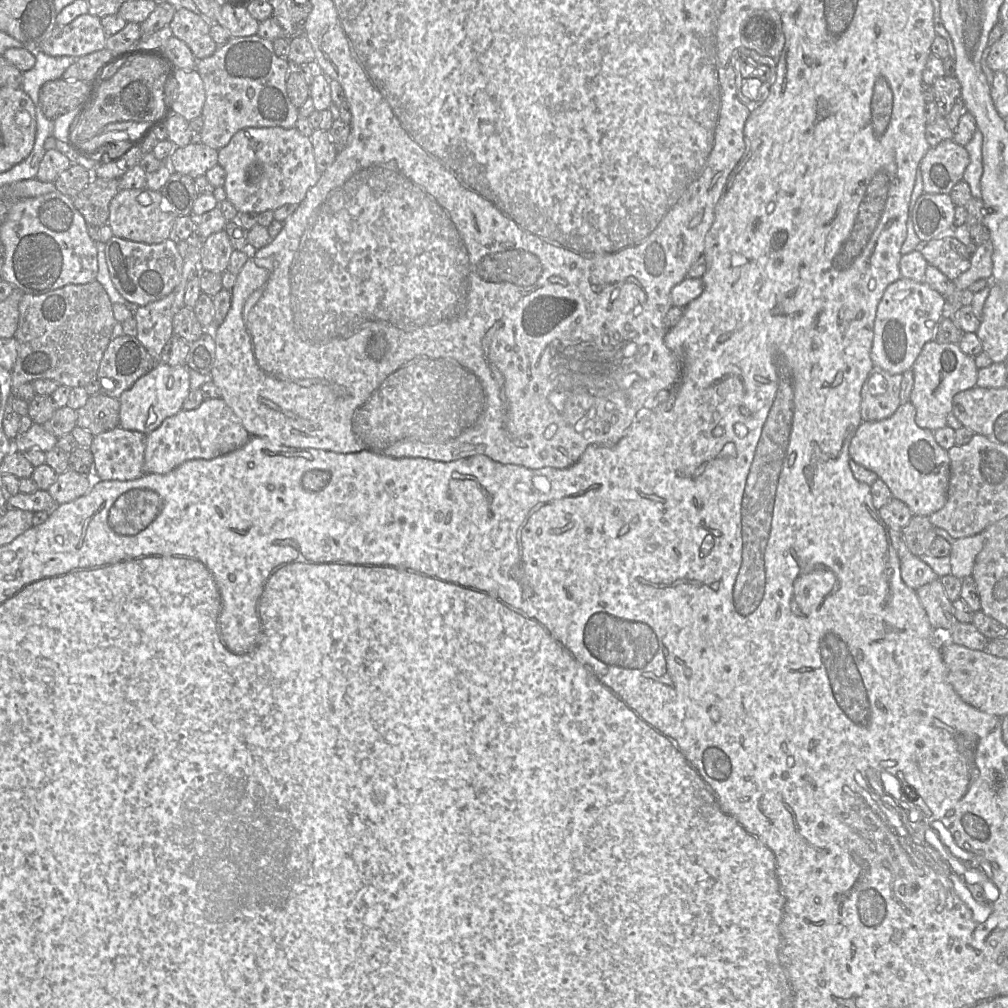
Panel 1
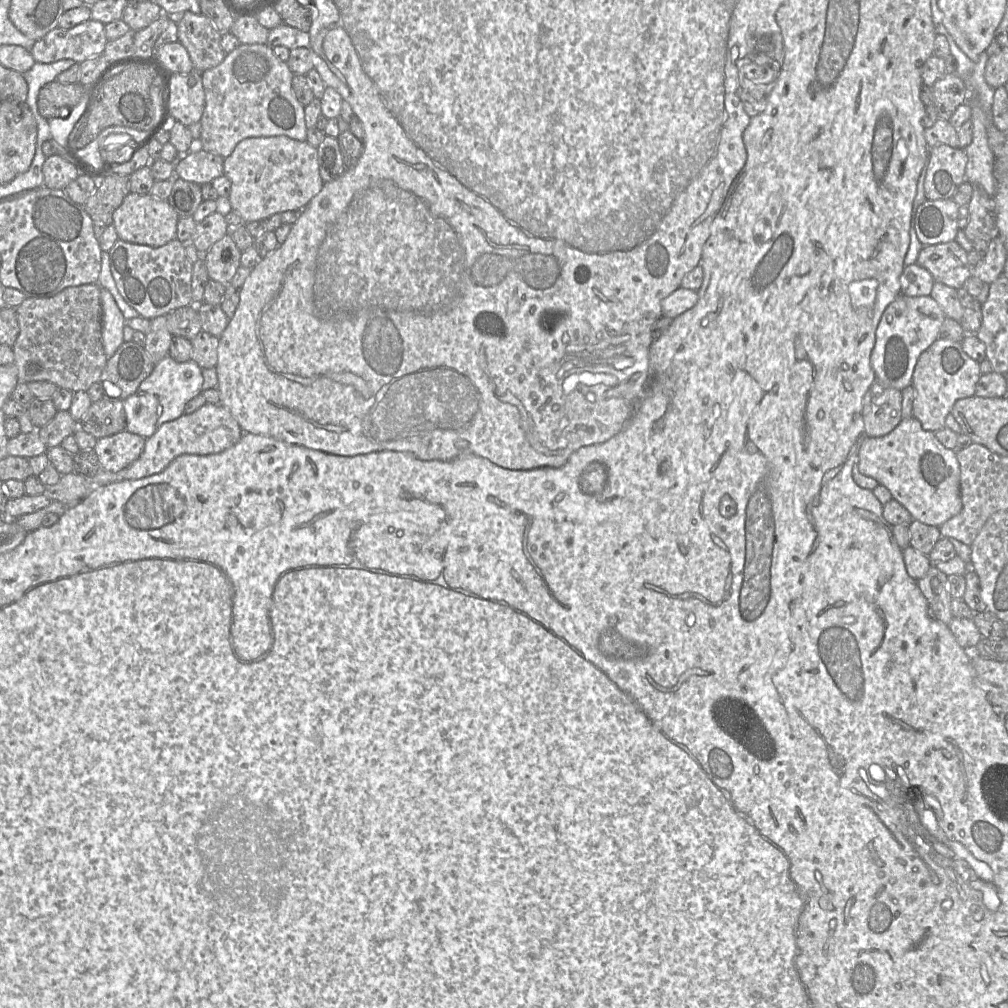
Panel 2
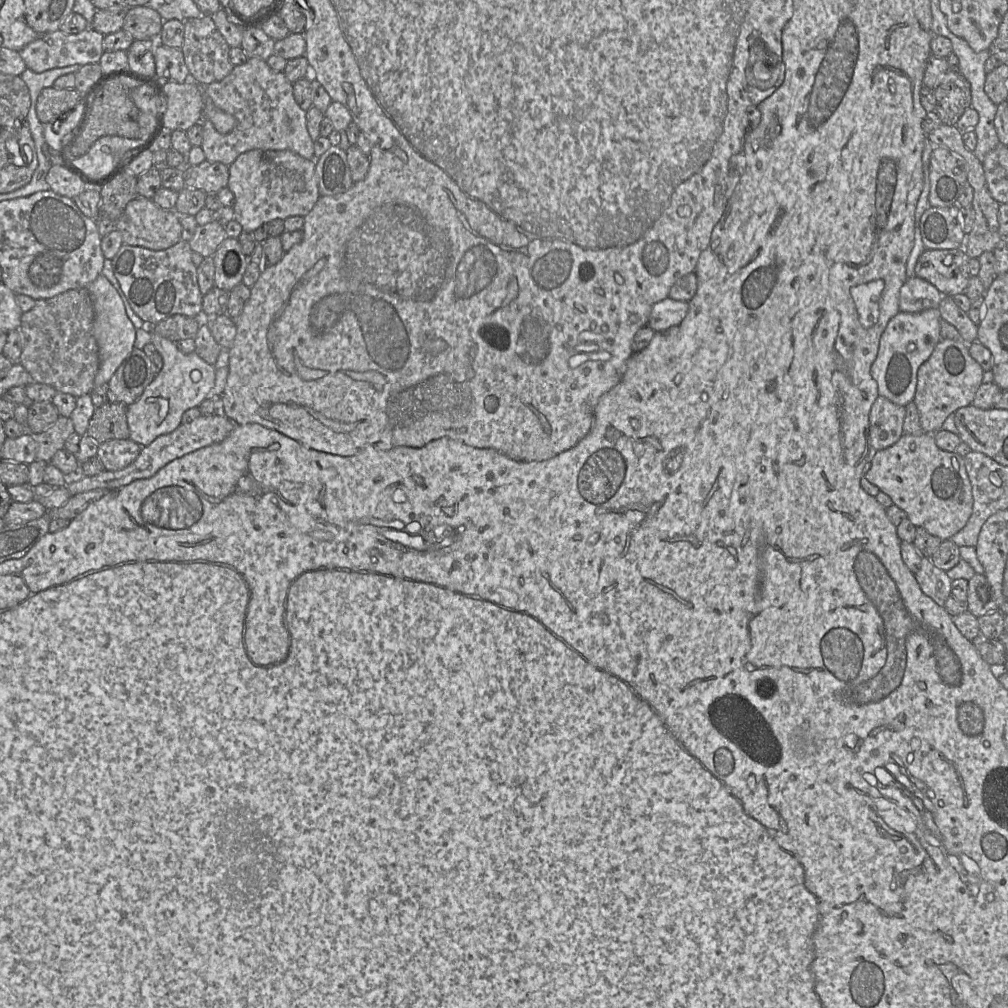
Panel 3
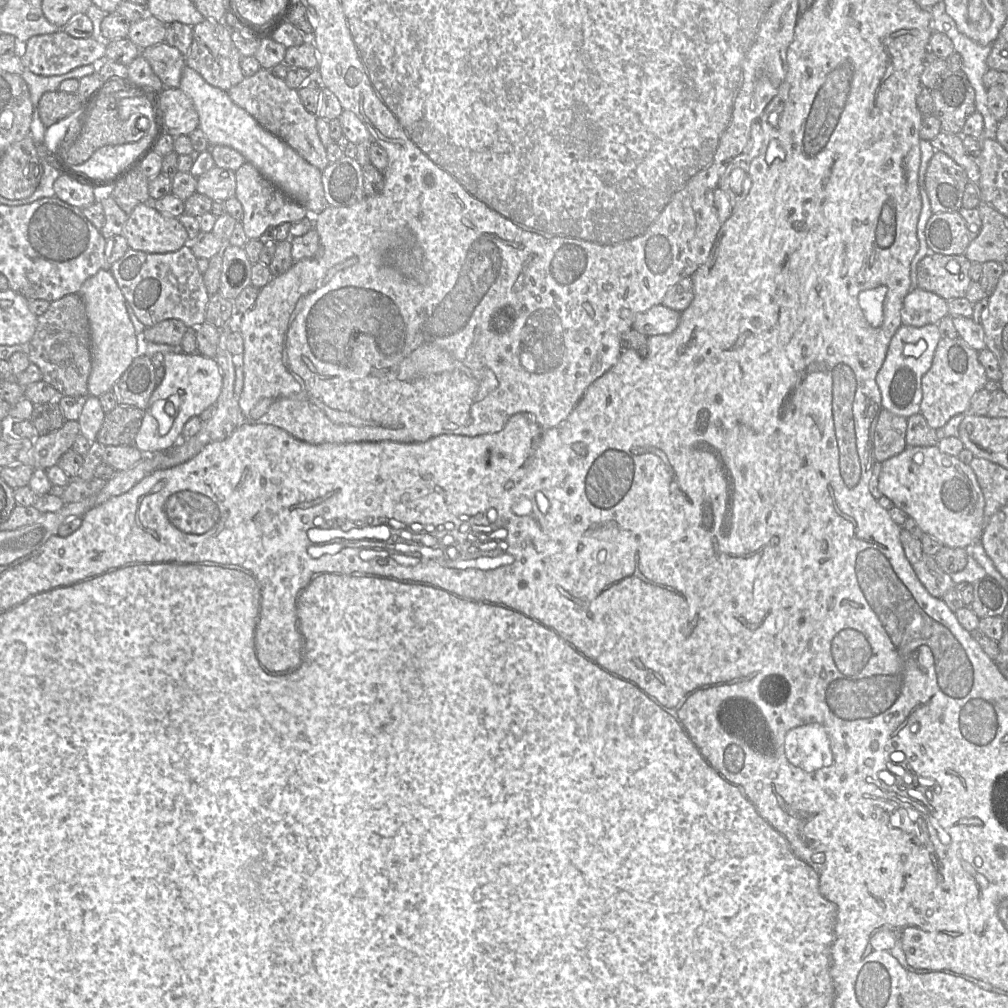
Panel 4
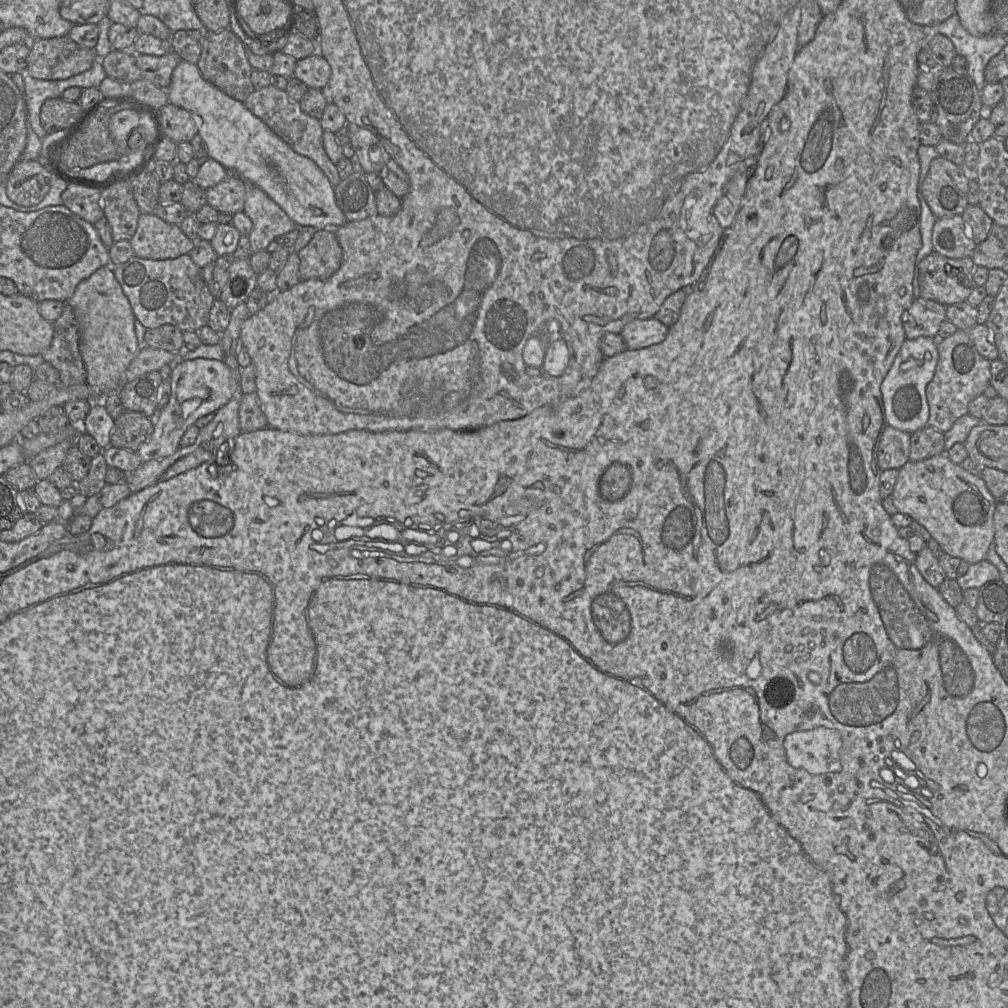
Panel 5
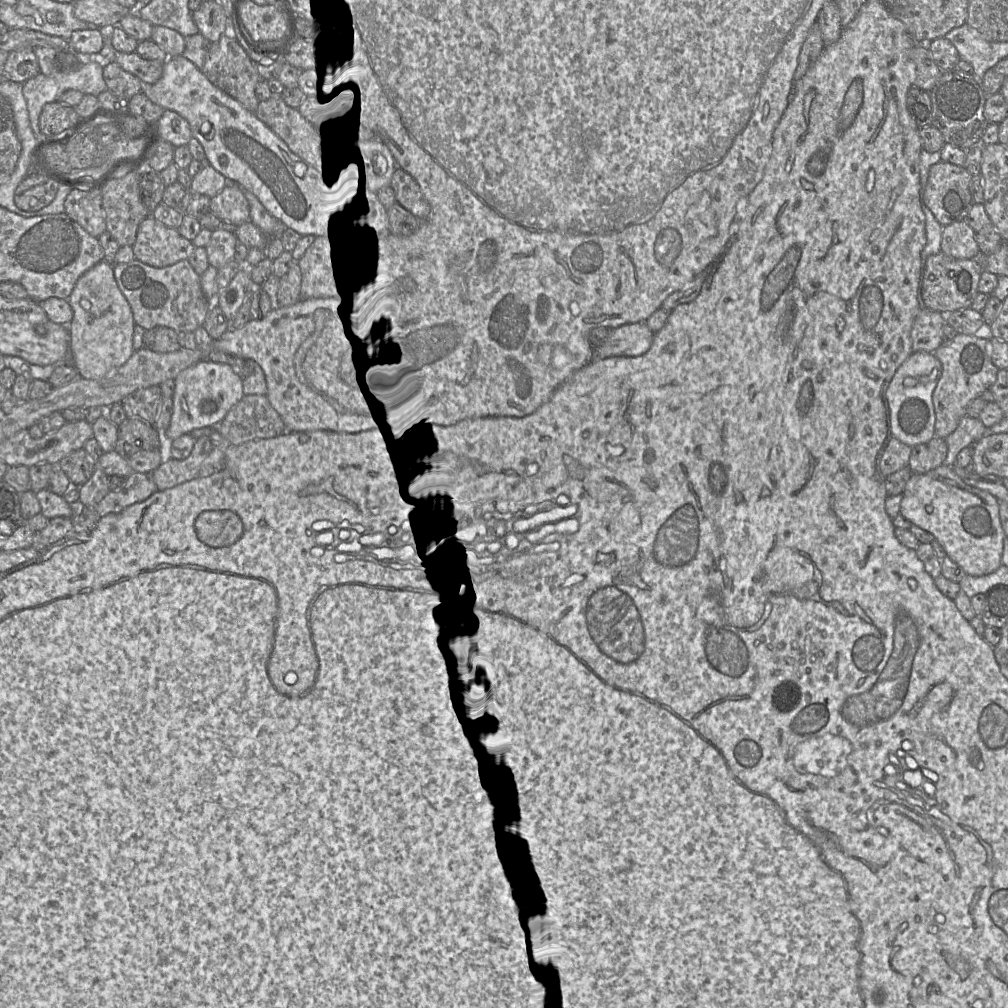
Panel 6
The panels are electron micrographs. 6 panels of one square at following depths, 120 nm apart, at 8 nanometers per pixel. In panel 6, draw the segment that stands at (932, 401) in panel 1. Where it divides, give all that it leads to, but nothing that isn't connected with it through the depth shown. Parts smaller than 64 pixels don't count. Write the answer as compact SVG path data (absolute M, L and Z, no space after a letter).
M957 334L951 343L943 343L933 353L941 363L941 375L932 394L935 411L935 436L945 439L967 415L972 400L981 396L997 379L998 368L990 357L989 337Z

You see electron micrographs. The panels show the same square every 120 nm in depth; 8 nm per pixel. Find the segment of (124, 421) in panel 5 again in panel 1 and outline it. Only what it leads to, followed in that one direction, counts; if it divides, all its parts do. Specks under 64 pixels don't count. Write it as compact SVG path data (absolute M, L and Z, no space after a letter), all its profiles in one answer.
M98 393L77 411L77 426L90 432L93 436L112 430L119 426L119 399Z

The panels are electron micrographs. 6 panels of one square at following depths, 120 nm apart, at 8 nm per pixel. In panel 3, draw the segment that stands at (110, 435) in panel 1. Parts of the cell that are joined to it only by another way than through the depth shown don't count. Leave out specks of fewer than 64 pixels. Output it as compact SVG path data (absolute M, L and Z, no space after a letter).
M128 439L108 440L99 444L97 456L107 471L126 468L140 454L142 446Z

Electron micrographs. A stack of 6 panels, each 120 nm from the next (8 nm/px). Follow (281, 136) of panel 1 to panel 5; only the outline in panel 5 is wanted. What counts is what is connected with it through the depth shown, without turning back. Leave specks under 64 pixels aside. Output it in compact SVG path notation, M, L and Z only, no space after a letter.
M245 181L244 212L253 223L251 253L267 250L271 242L298 227L262 189Z

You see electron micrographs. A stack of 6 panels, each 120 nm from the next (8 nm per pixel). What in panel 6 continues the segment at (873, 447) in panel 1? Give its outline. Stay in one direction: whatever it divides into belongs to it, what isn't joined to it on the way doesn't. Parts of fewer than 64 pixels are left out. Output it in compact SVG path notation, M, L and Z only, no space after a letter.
M942 464L924 474L913 473L902 493L900 514L912 524L930 532L944 548L948 557L967 575L987 575L1002 565L1005 533L1000 522L999 501L989 492L966 484L952 467Z

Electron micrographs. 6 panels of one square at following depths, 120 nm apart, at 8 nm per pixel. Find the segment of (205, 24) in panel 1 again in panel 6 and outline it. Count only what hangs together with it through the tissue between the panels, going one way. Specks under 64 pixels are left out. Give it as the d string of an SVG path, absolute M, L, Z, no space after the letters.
M222 35L216 42L211 42L208 54L201 69L203 74L215 86L237 100L250 112L255 112L260 102L255 94L255 88L261 79L255 62L250 59L235 36Z

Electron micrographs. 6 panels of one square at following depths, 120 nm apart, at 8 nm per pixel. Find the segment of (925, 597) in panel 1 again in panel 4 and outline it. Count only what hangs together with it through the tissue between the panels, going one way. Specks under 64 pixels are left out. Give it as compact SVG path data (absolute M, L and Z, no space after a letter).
M923 553L920 561L912 566L923 586L936 598L942 598L956 585L951 576L940 569L933 556Z

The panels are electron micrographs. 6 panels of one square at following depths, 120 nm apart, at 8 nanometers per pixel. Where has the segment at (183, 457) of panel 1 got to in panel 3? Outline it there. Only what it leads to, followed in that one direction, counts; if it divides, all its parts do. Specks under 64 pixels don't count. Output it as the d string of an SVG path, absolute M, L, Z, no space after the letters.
M221 412L212 415L200 415L190 423L180 424L174 431L158 436L149 445L142 447L139 456L126 468L117 471L107 471L96 476L74 476L69 478L65 487L71 496L95 489L115 490L126 486L135 480L147 479L154 476L160 469L186 454L203 447L223 441L234 429L234 422Z

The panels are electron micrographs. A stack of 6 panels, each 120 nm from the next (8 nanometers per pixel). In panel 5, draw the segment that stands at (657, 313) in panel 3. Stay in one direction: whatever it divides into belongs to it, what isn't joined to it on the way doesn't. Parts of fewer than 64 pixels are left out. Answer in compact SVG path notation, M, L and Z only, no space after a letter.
M655 317L636 319L627 323L620 335L630 350L646 348L663 341L669 327Z

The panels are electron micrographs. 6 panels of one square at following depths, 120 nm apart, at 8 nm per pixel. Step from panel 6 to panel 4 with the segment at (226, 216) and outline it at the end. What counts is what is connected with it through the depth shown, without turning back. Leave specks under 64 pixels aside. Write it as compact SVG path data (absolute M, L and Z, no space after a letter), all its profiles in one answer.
M214 166L197 177L196 189L196 192L206 195L212 201L224 202L229 198L236 197L235 172Z

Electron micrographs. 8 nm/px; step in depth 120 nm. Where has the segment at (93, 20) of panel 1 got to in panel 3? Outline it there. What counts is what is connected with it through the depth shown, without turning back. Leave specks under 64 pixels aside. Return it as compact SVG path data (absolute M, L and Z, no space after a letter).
M91 27L86 28L78 34L65 34L60 30L56 30L42 34L40 38L24 46L19 51L19 54L24 60L26 67L36 73L71 65L99 63L104 52L104 36Z

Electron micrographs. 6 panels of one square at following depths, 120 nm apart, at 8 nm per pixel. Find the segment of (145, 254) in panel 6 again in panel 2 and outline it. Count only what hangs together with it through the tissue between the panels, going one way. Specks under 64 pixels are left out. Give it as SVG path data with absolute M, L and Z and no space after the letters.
M130 192L113 214L113 226L120 240L149 247L161 247L177 238L179 216L167 200L157 199L151 194Z

